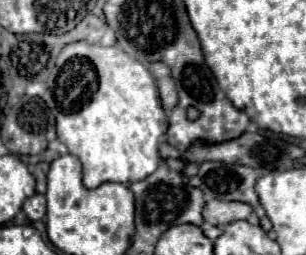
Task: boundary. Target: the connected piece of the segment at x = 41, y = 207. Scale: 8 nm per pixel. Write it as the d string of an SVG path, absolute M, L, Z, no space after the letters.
M35 194L29 200L25 200L23 204L23 212L31 218L31 220L43 220L47 206L45 206L45 196L43 194Z

